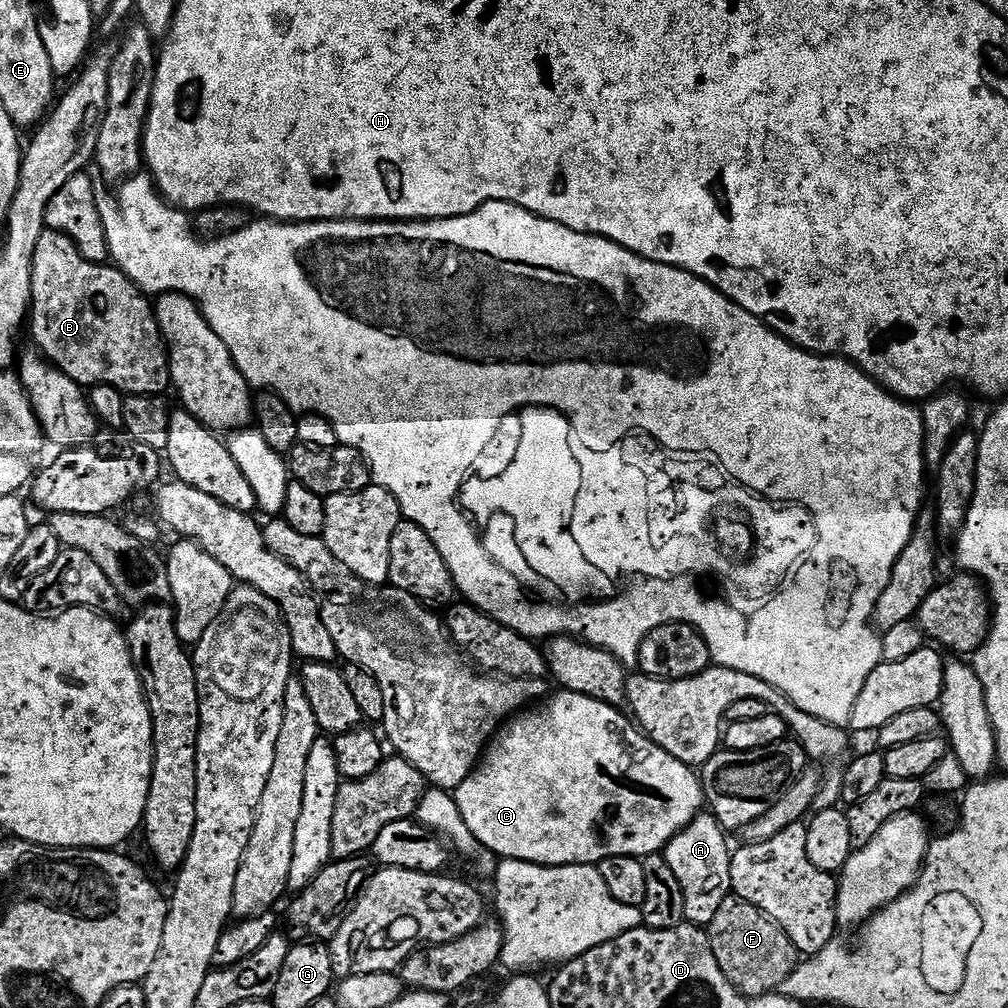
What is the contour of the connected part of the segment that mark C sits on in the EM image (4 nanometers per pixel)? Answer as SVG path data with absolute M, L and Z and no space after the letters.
M563 690L557 691L557 693L557 696L549 695L539 706L529 707L527 710L513 715L492 737L480 758L480 763L455 788L454 799L461 812L462 821L466 822L466 826L469 827L479 847L487 850L496 858L521 860L522 862L542 864L546 867L562 867L564 864L599 865L600 861L615 856L643 858L663 853L664 847L695 816L701 815L702 809L705 807L704 786L700 782L699 775L687 764L678 762L678 758L666 754L666 750L658 747L653 740L648 739L619 707L595 700L586 694L574 694Z

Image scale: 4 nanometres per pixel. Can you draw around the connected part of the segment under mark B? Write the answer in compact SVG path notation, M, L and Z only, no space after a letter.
M45 230L34 246L30 326L39 355L75 384L114 386L134 396L160 396L169 391L172 375L168 369L168 349L156 321L154 304L125 272L107 263L92 264L61 232Z

